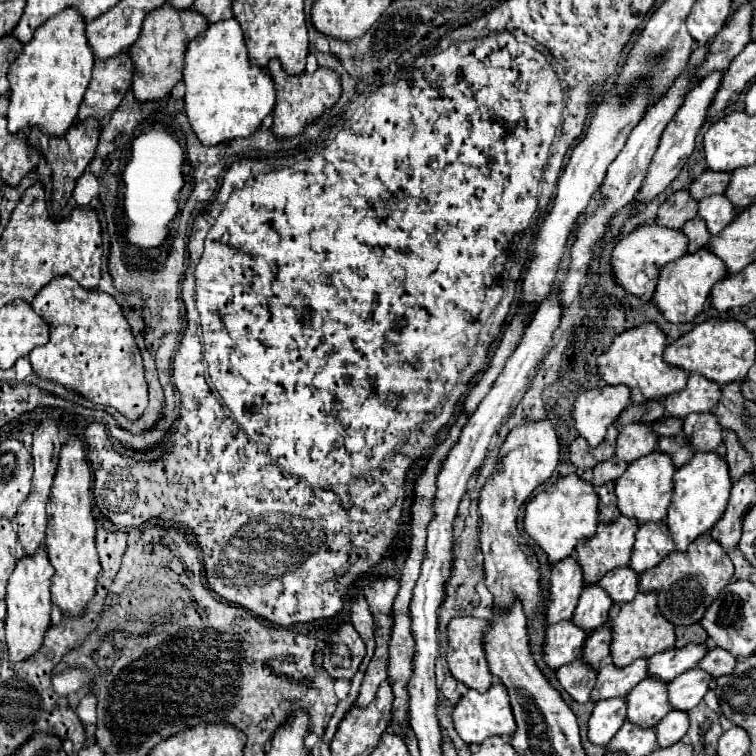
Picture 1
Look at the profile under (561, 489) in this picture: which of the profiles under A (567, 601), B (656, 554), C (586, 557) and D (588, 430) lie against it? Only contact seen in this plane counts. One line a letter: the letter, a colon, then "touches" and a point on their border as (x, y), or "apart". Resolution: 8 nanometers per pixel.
A: touches (563, 559)
B: apart
C: touches (586, 538)
D: apart

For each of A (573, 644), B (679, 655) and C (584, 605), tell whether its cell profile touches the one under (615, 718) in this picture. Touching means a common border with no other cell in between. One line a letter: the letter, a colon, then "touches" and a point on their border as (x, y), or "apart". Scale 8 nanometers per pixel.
A: apart
B: apart
C: apart

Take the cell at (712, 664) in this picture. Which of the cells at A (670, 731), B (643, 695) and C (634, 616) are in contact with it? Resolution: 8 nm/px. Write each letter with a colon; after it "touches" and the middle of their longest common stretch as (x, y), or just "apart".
A: apart
B: apart
C: apart

